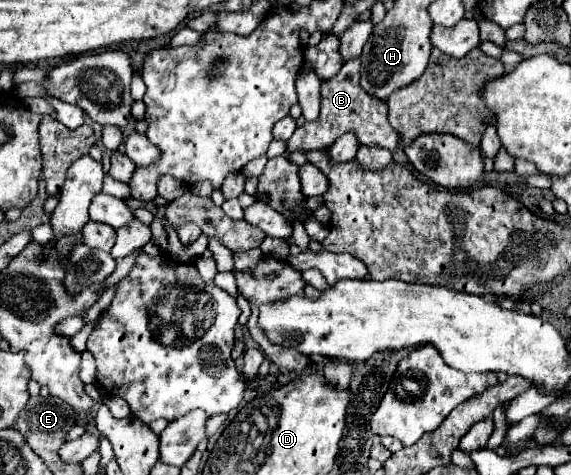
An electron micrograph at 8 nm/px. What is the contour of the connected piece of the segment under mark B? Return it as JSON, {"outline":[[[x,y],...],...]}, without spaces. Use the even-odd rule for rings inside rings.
{"outline":[[[353,59],[347,61],[341,67],[341,77],[333,77],[329,81],[323,81],[321,85],[321,113],[319,119],[313,123],[305,123],[303,127],[297,127],[293,137],[287,141],[287,155],[297,153],[297,151],[311,151],[311,149],[325,149],[333,145],[341,135],[345,133],[355,133],[361,145],[367,147],[385,147],[389,151],[397,149],[399,133],[391,129],[387,121],[387,103],[383,101],[373,101],[361,85],[359,85],[359,75],[361,75],[361,61]]]}

